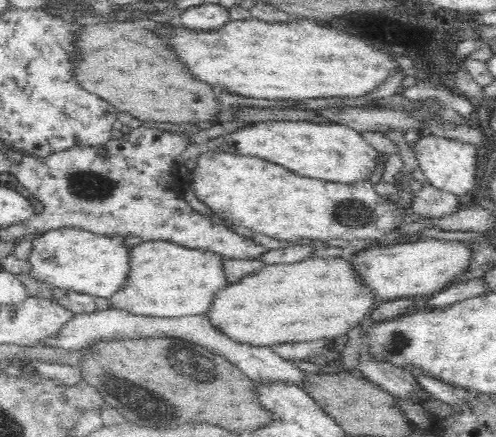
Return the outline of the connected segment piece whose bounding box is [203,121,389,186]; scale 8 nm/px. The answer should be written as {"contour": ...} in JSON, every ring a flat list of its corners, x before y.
{"contour":[[260,121,226,136,210,139,203,147,244,156,259,156,279,164,297,176,350,186,370,182,370,176,376,174,380,166,386,167,389,157,386,152,380,152,372,146,360,131,334,122]]}

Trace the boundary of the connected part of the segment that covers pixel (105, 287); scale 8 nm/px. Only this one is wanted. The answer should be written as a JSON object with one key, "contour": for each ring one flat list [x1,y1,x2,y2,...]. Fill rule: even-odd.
{"contour":[[66,226,52,229,49,232,33,237,34,250,29,261,33,268,33,276,50,286,70,288,82,294,91,294,110,300,111,296,121,291,131,275,131,262,133,249,126,246,126,235,100,235,89,232,83,228]]}

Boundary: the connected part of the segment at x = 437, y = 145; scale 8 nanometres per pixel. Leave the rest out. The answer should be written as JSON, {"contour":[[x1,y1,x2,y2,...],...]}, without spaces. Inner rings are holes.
{"contour":[[425,133,416,143,417,160,429,183,438,191,444,191,458,197,472,194,480,188,478,178,478,150,475,146,456,139,437,137]]}

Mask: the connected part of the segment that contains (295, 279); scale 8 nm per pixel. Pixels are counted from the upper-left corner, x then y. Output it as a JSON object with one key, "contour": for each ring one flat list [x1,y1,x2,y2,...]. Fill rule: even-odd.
{"contour":[[312,255,296,264,273,264,262,267,258,272,245,276,240,282,232,283,217,294,214,306,207,316,216,328,221,328,234,340,254,346,270,347,284,342,310,342,333,340,348,334,356,326,365,326,373,310,381,300,365,282,355,264,346,257,322,257]]}

